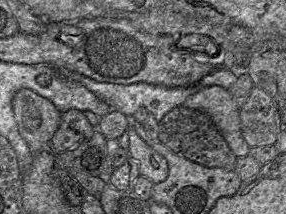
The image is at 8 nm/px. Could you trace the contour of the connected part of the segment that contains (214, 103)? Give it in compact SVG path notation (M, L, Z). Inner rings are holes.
M218 85L204 87L189 96L183 106L207 113L237 158L249 154L251 148L242 134L240 108L228 89Z

